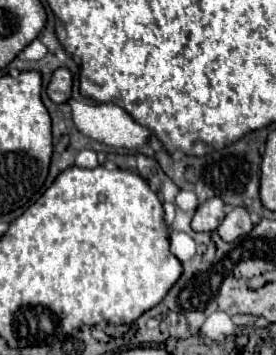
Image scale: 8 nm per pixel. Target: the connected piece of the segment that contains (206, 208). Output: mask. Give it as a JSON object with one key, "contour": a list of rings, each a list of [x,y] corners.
{"contour":[[[213,197],[213,199],[207,199],[205,203],[201,203],[195,211],[195,217],[193,217],[193,223],[191,227],[195,231],[215,231],[223,217],[225,217],[225,211],[223,211],[225,203],[219,199],[219,197]]]}

